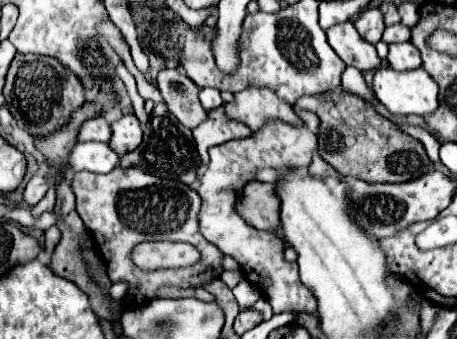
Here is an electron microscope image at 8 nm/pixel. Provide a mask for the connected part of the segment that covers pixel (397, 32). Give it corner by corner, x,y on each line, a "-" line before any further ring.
401,23
397,25
389,25
383,33
383,41
385,43
403,43
403,41
409,41
409,29

